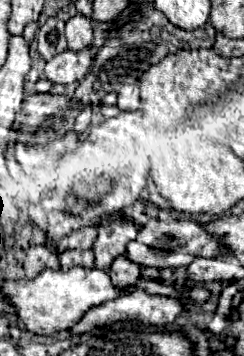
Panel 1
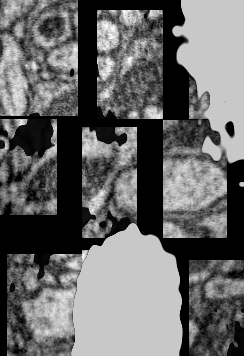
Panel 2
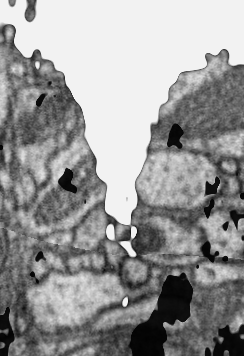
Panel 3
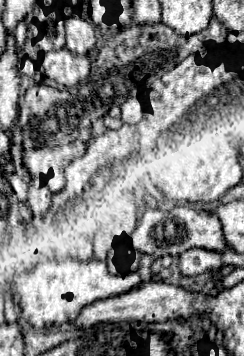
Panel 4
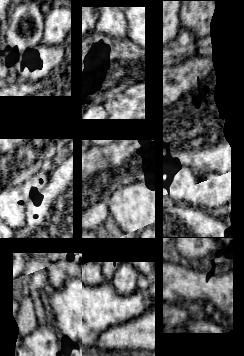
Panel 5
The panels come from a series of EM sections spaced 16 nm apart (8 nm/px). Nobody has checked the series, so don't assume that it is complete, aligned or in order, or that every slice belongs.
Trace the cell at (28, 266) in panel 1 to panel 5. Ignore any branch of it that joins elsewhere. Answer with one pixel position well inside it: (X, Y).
(63, 272)

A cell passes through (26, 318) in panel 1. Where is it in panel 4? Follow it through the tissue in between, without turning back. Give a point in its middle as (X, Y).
(52, 294)

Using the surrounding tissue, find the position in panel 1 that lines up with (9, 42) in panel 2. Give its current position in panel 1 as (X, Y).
(17, 50)

